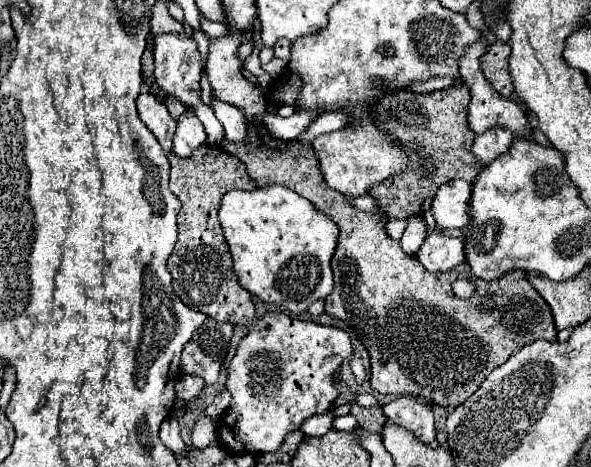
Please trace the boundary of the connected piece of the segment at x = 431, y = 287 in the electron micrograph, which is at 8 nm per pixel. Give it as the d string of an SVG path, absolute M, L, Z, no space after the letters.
M249 123L248 137L244 142L230 142L222 138L220 148L228 154L240 158L249 176L258 180L258 186L284 184L308 198L320 212L330 216L338 228L340 238L332 258L334 270L334 290L326 298L326 314L344 320L354 326L360 342L370 352L370 386L380 394L410 394L416 398L426 398L440 406L460 406L464 404L482 384L482 380L498 366L502 366L512 354L516 354L524 344L534 340L556 340L556 326L548 304L538 296L538 292L526 280L524 270L514 270L504 274L500 280L486 280L486 290L476 290L472 300L460 300L452 292L452 282L456 278L474 278L468 264L460 264L444 274L428 272L414 256L400 248L398 240L388 238L386 228L378 216L366 214L352 206L340 192L332 190L318 168L318 158L312 144L298 140L278 140L262 123Z

